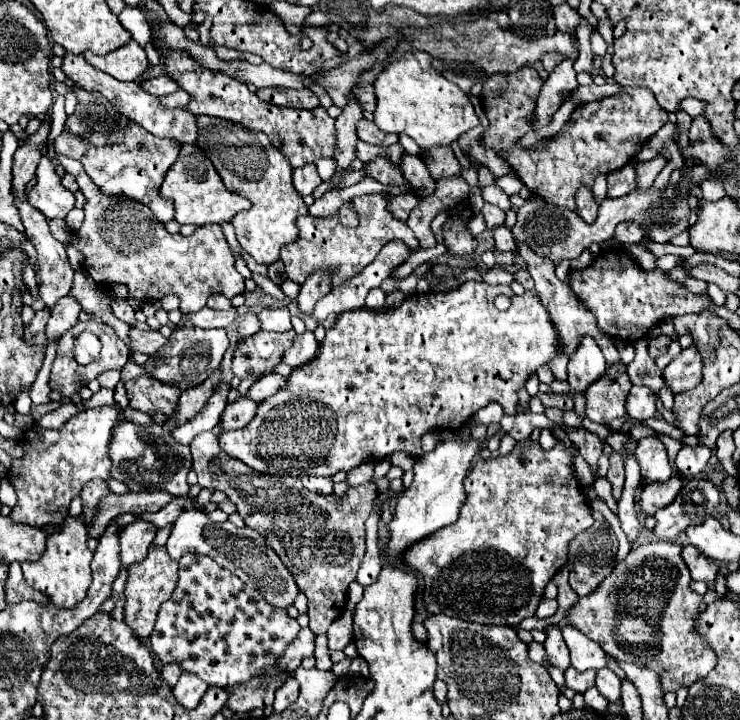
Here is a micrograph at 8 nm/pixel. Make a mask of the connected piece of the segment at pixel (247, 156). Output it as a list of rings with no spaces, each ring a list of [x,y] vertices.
[[[195,116],[197,118],[197,146],[205,150],[215,170],[219,172],[223,184],[245,198],[251,200],[251,208],[237,212],[231,220],[237,240],[243,250],[247,250],[259,264],[273,264],[279,260],[281,246],[293,242],[299,234],[295,224],[297,216],[307,214],[303,198],[295,192],[291,184],[293,168],[289,160],[269,142],[263,132],[253,132],[237,122]]]

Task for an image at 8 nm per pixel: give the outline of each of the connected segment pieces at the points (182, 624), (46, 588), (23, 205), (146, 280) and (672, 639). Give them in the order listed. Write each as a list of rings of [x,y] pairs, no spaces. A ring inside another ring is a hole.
[[[185,554],[179,560],[179,584],[171,600],[161,604],[149,640],[163,664],[179,662],[183,670],[197,674],[211,686],[233,686],[255,676],[283,674],[271,670],[273,662],[297,638],[299,630],[299,622],[289,618],[283,608],[267,604],[255,588],[245,586],[213,558]]]
[[[65,518],[61,524],[61,532],[49,534],[47,538],[47,550],[37,562],[25,562],[23,574],[31,588],[47,594],[53,606],[57,608],[73,608],[77,602],[81,602],[91,586],[91,558],[93,552],[87,548],[87,528],[81,522],[81,518]]]
[[[15,200],[17,208],[19,208],[19,214],[21,214],[21,220],[25,224],[25,232],[27,232],[27,238],[35,244],[37,248],[37,284],[39,284],[39,294],[41,294],[41,300],[53,308],[57,304],[59,298],[67,296],[69,290],[71,290],[71,284],[73,284],[73,268],[67,260],[67,254],[65,254],[65,246],[61,242],[57,242],[51,232],[49,232],[49,226],[47,226],[47,218],[43,214],[39,214],[33,206],[29,206],[27,200]]]
[[[57,154],[57,158],[59,158],[59,164],[65,168],[65,172],[75,176],[79,190],[85,196],[85,204],[83,204],[85,220],[83,220],[81,230],[71,238],[71,244],[85,254],[83,270],[97,284],[103,284],[103,286],[123,284],[129,290],[129,298],[133,298],[137,302],[161,300],[169,294],[175,294],[181,300],[183,314],[195,314],[197,310],[201,310],[207,304],[207,298],[211,294],[223,294],[227,298],[233,298],[235,294],[245,292],[245,280],[235,270],[235,260],[233,260],[231,248],[229,248],[229,244],[217,224],[201,226],[191,236],[181,236],[181,234],[173,236],[163,228],[161,222],[157,222],[153,212],[149,208],[145,208],[143,204],[129,200],[129,198],[111,198],[111,196],[101,194],[101,190],[97,190],[97,186],[93,186],[93,182],[85,174],[81,162],[67,158],[67,156],[61,156],[61,154]]]
[[[663,540],[631,548],[627,558],[613,568],[605,582],[601,582],[601,586],[591,596],[579,598],[565,616],[571,626],[581,630],[587,638],[599,642],[605,654],[613,656],[615,660],[649,666],[653,672],[657,672],[663,692],[689,688],[693,682],[705,678],[705,674],[709,674],[717,664],[717,654],[713,654],[713,646],[709,646],[705,638],[701,638],[701,634],[697,634],[695,630],[695,616],[701,612],[703,596],[695,594],[689,588],[691,576],[685,562],[681,560],[681,548],[681,544]]]

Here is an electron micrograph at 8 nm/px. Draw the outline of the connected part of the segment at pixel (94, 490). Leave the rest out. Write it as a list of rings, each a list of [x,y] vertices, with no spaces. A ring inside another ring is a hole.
[[[91,480],[91,482],[83,488],[81,498],[83,498],[83,508],[85,508],[85,510],[83,510],[83,520],[85,520],[85,522],[89,522],[89,520],[93,518],[97,502],[99,502],[103,496],[107,496],[107,494],[111,494],[111,490],[107,488],[107,484],[105,484],[103,480]]]

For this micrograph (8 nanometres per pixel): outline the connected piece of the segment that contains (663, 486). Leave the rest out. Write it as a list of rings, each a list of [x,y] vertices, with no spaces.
[[[679,476],[669,478],[669,482],[651,482],[641,490],[641,510],[645,514],[655,514],[659,508],[665,508],[677,498],[683,482]]]

